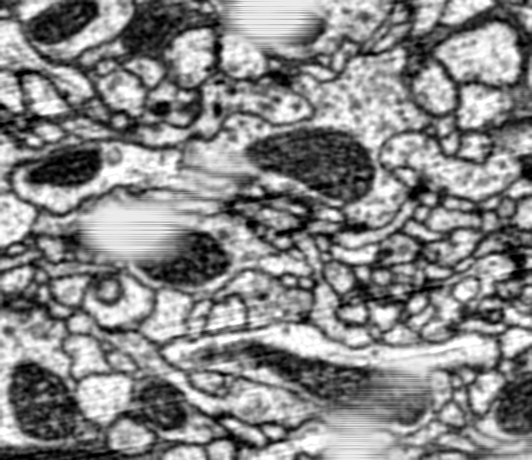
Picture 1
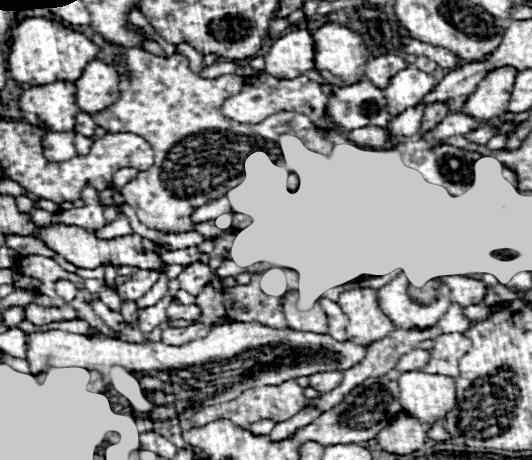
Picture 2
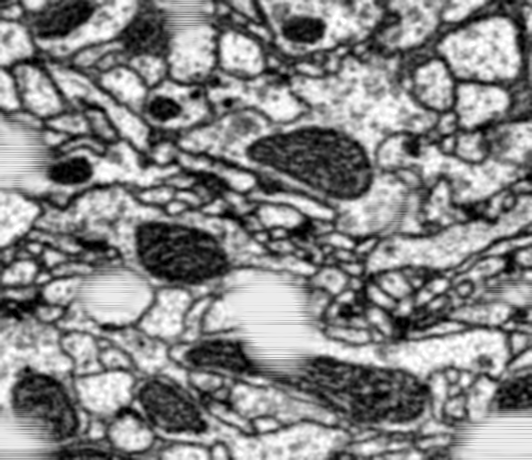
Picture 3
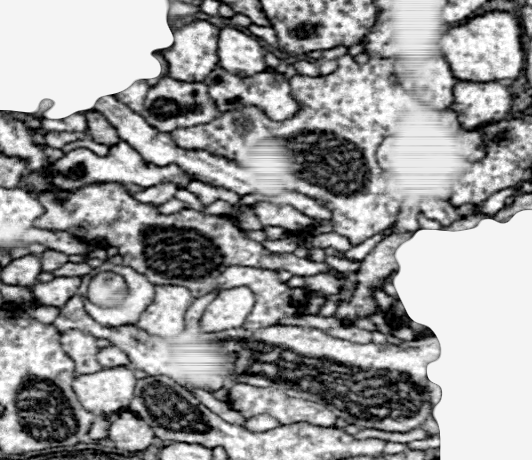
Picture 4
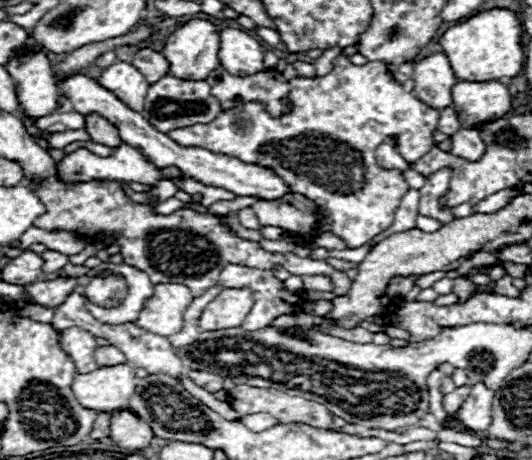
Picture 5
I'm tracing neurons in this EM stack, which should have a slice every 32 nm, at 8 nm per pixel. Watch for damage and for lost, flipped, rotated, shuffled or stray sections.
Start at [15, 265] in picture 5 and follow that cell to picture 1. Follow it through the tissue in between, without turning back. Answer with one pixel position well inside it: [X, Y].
[13, 283]

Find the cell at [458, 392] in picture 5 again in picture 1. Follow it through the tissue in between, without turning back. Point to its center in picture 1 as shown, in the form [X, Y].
[452, 415]

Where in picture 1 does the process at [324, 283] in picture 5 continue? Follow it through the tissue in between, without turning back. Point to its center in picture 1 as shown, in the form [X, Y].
[341, 277]

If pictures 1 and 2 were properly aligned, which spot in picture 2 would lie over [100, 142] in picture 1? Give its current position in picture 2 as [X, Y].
[431, 142]

